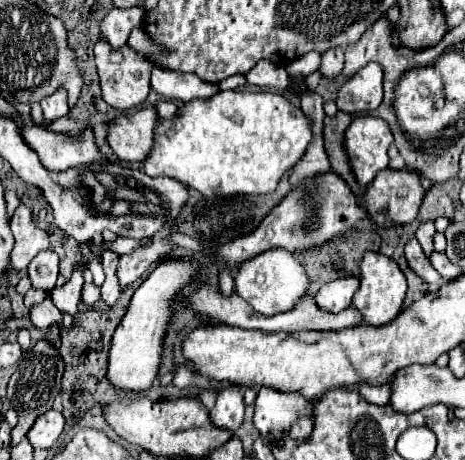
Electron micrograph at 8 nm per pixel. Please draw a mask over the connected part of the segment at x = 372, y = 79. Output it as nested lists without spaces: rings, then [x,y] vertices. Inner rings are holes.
[[[378,64],[364,66],[354,74],[338,92],[338,110],[346,114],[372,112],[382,104],[382,80],[384,70]]]

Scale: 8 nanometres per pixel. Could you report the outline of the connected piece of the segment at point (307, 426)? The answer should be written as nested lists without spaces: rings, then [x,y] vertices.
[[[302,418],[302,422],[298,422],[298,426],[294,426],[294,430],[290,430],[290,438],[304,440],[304,438],[310,436],[310,432],[312,432],[312,420]]]

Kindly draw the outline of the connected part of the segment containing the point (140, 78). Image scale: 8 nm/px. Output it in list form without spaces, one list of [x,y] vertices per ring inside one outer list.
[[[98,40],[94,46],[94,58],[96,58],[96,68],[100,76],[100,86],[102,86],[102,98],[106,104],[118,108],[118,110],[132,110],[138,104],[142,104],[150,92],[150,70],[152,66],[138,54],[134,52],[128,44],[114,50],[108,40]]]

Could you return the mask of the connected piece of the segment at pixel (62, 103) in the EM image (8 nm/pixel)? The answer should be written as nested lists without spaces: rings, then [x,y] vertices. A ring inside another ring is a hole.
[[[60,86],[52,96],[42,98],[42,100],[40,100],[40,106],[42,106],[44,118],[62,118],[62,116],[66,116],[66,114],[70,112],[66,88]]]

